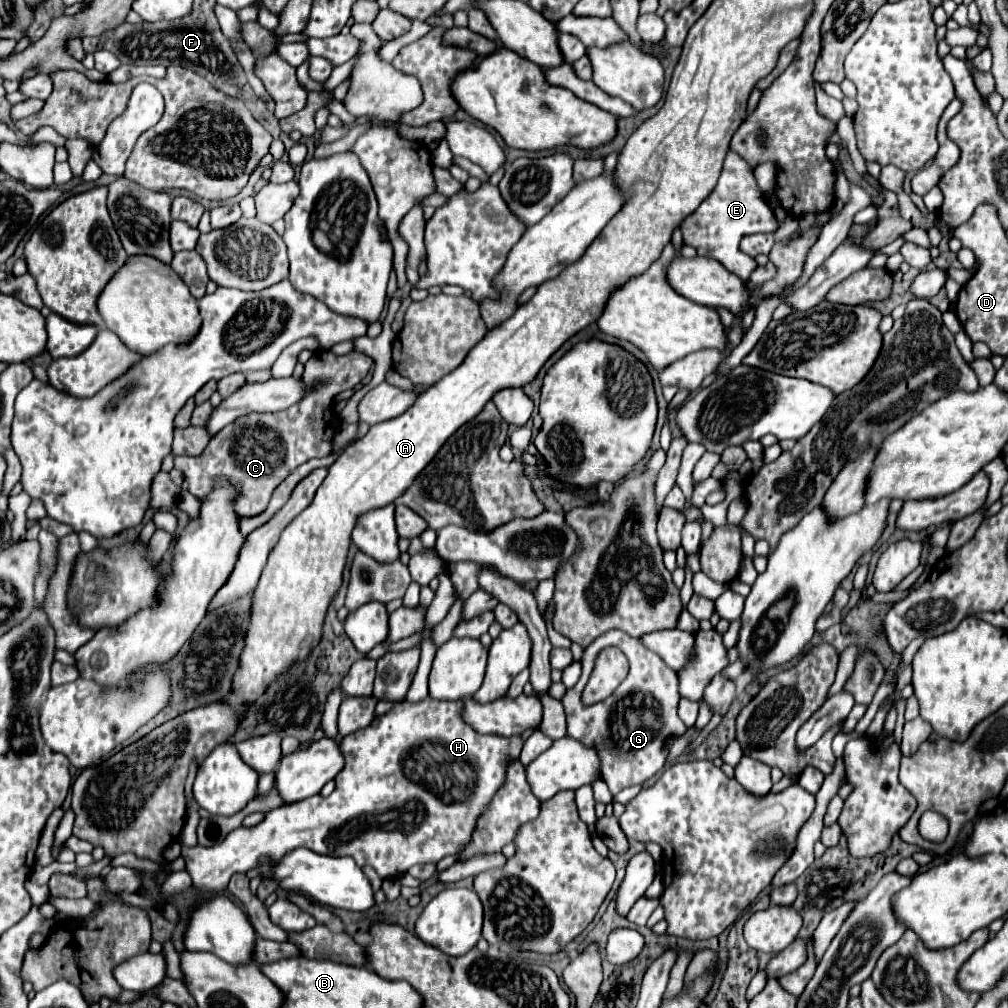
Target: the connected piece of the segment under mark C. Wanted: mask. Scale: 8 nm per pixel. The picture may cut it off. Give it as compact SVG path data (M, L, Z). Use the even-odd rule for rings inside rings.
M317 351L303 371L303 383L307 383L307 395L295 405L279 413L253 413L235 419L211 437L209 445L199 457L175 455L175 469L179 469L189 483L189 491L205 499L215 487L217 477L225 477L237 491L235 511L241 517L263 513L271 493L277 485L301 463L313 457L325 457L331 453L331 439L337 433L337 419L333 413L333 397L345 389L353 389L371 367L373 359L365 353L351 351L343 357L331 351Z

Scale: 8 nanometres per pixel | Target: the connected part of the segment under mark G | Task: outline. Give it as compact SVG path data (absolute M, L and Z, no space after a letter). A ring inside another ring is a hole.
M611 629L599 635L599 639L595 639L583 651L581 665L583 673L577 685L567 689L561 699L567 713L567 735L583 741L585 745L597 747L601 757L603 781L609 785L609 791L617 795L621 789L639 785L653 777L657 771L661 771L667 759L667 741L673 735L687 731L687 727L677 715L677 673L671 671L659 655L645 649L639 639L631 639L627 633L619 629ZM609 645L615 645L621 651L625 651L625 657L629 661L629 673L625 681L615 689L615 693L609 695L605 701L597 705L583 705L581 691L589 679L591 663L595 661L595 655Z

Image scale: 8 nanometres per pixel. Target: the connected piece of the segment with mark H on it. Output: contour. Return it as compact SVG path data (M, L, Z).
M427 697L421 703L399 701L389 713L375 717L375 721L363 731L343 737L339 747L345 765L337 773L337 787L329 797L315 795L271 809L259 825L249 829L237 827L215 847L181 847L187 871L193 877L193 891L199 895L221 893L233 873L247 873L257 865L259 857L267 855L279 859L297 847L307 847L331 857L353 857L359 867L373 867L381 879L399 877L413 865L437 863L445 855L455 855L465 843L469 843L477 817L503 785L505 765L509 759L519 757L523 741L521 737L505 739L499 735L479 735L463 719L459 701L435 701Z

